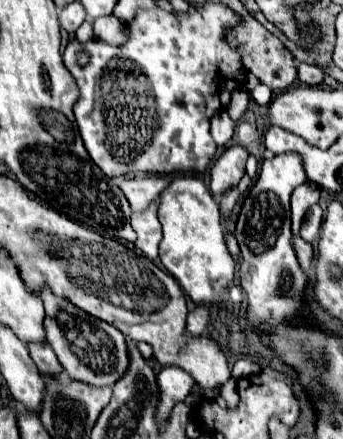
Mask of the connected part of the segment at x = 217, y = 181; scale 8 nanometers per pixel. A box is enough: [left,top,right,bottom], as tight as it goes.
[210,145,248,197]

